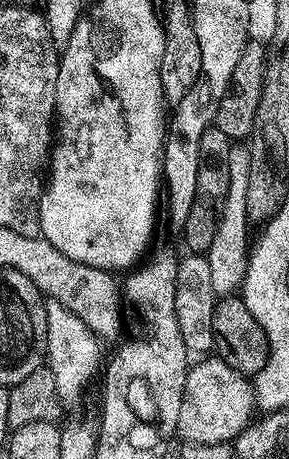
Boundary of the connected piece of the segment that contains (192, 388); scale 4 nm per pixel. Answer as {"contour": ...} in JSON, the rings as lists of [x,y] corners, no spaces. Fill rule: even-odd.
{"contour":[[[202,357],[189,368],[178,418],[179,436],[187,443],[230,443],[255,418],[256,400],[251,380],[217,357]],[[254,415],[254,416],[253,416]]]}

